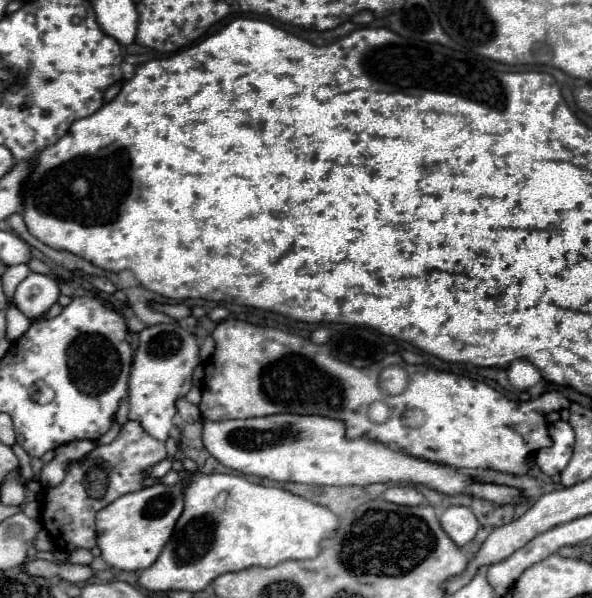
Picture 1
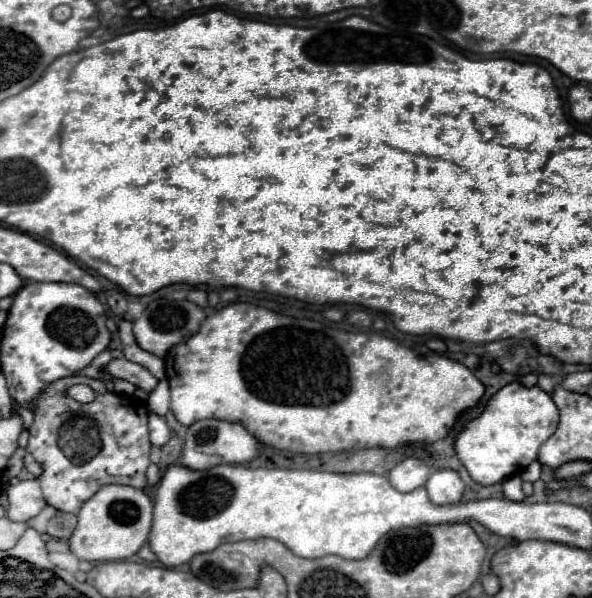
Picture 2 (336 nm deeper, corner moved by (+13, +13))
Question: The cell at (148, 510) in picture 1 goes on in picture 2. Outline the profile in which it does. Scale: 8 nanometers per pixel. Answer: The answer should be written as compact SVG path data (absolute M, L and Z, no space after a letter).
M102 485L80 509L78 525L70 537L70 549L84 561L120 561L136 555L152 527L154 503L142 489L130 485Z

